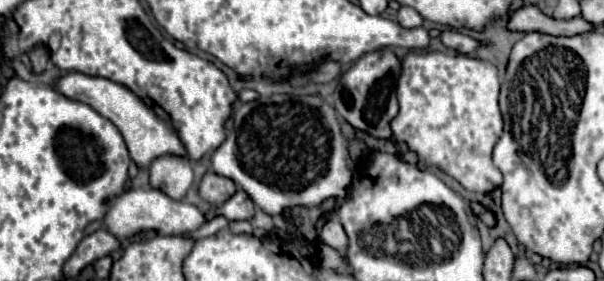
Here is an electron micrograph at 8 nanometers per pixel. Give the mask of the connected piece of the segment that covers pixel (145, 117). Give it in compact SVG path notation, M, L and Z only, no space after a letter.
M67 73L65 77L61 77L55 85L65 97L75 99L75 101L83 101L87 105L91 105L97 113L101 113L103 117L107 117L109 121L113 121L117 125L117 129L121 131L129 155L133 159L133 163L143 169L149 167L157 157L161 155L175 155L175 157L187 157L187 151L177 135L177 131L165 123L163 119L159 119L135 93L131 93L127 87L103 79L103 77L89 77L89 75L81 75L81 73Z

